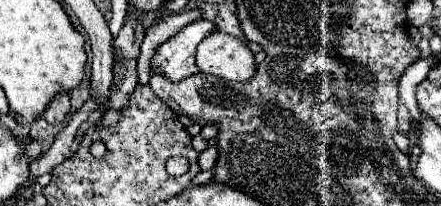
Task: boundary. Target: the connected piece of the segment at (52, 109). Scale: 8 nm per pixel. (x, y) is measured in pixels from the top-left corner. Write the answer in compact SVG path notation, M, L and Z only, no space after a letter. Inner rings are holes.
M60 92L50 104L48 108L42 112L42 118L48 122L48 124L60 124L66 114L70 112L70 96L68 92Z

